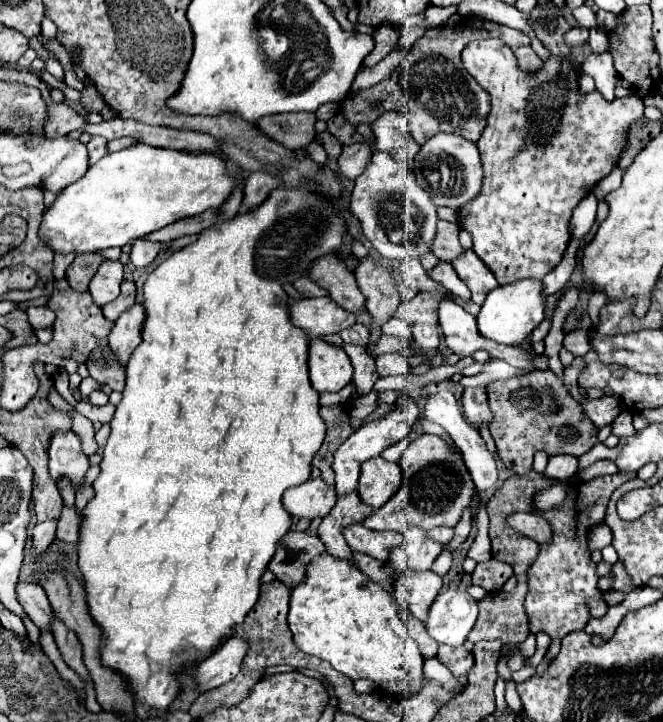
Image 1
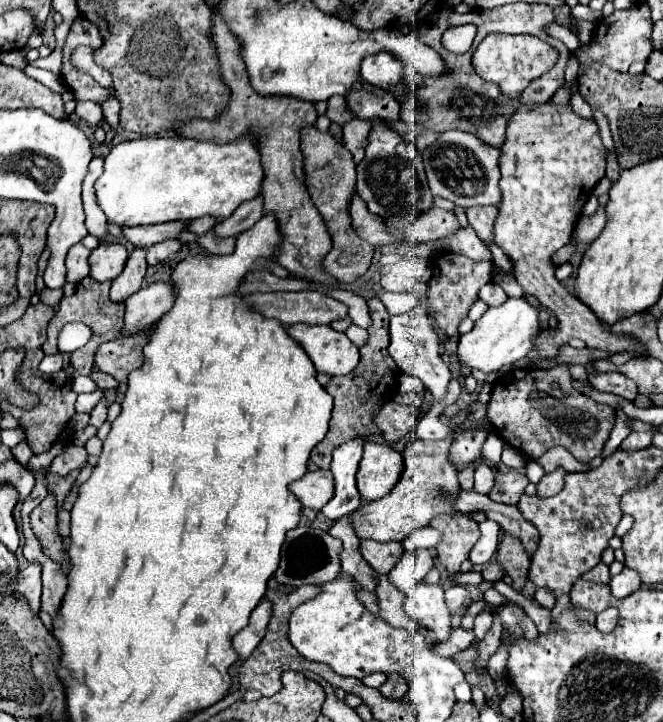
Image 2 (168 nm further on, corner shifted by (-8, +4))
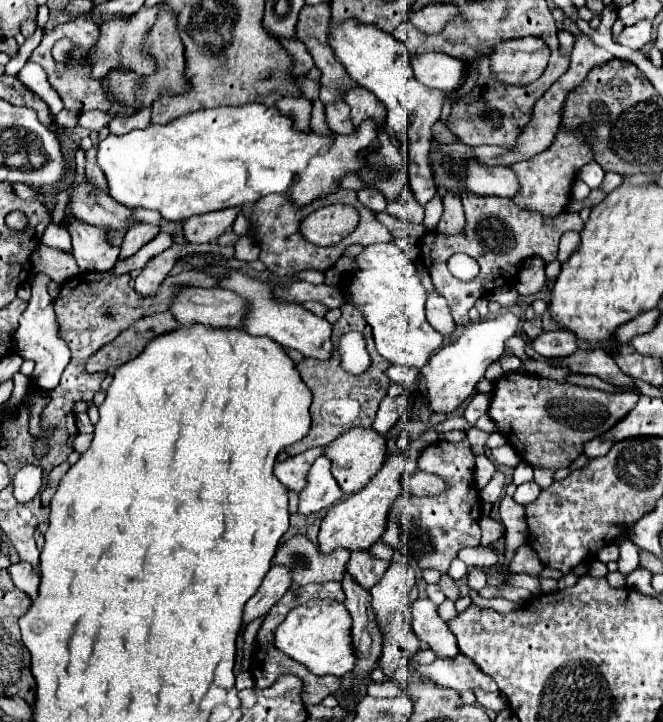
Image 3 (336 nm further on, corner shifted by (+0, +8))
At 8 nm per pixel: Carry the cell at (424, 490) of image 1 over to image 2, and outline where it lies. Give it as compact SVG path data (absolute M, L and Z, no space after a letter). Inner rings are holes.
M414 439L402 453L404 471L394 489L382 499L364 503L350 515L358 539L374 539L380 543L404 541L414 529L426 527L432 517L452 513L452 499L458 495L458 469L448 461L448 439L424 441Z

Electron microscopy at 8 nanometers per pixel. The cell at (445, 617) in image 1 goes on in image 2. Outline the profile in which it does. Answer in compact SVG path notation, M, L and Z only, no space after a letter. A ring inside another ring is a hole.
M448 587L446 591L444 591L444 599L446 599L446 605L448 605L448 609L454 613L462 603L472 603L472 599L470 599L470 593L468 593L468 589L466 587Z

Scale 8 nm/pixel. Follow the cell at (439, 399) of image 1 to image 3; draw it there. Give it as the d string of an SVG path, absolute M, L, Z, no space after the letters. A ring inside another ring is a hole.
M394 243L368 245L356 261L358 269L344 283L346 301L360 303L364 317L372 325L376 349L384 359L422 371L430 355L442 345L442 335L434 331L426 319L426 289L416 275L414 263L408 261Z

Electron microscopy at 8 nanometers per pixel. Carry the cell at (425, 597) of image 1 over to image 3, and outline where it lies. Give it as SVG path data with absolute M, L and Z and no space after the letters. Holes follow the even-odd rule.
M428 597L416 599L410 605L410 611L412 611L414 631L416 631L418 639L424 641L424 643L428 643L430 649L438 657L456 657L460 653L458 651L458 645L456 645L454 633L440 619L438 607Z

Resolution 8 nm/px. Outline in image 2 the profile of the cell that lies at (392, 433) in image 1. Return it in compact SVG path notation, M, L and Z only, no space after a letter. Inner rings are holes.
M350 439L332 455L330 471L334 475L334 497L320 509L320 513L332 521L356 511L362 505L360 493L356 489L356 471L362 457L362 445L364 441Z

